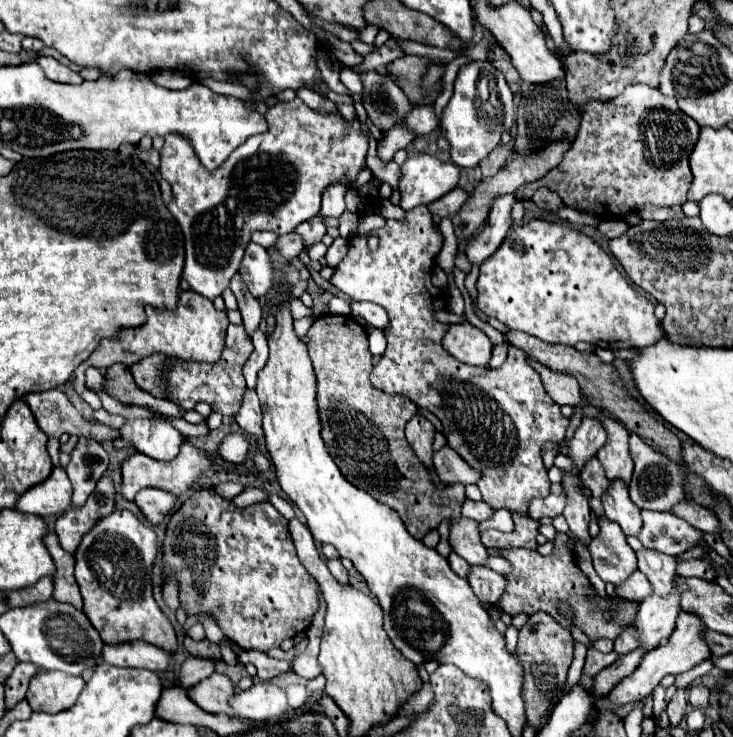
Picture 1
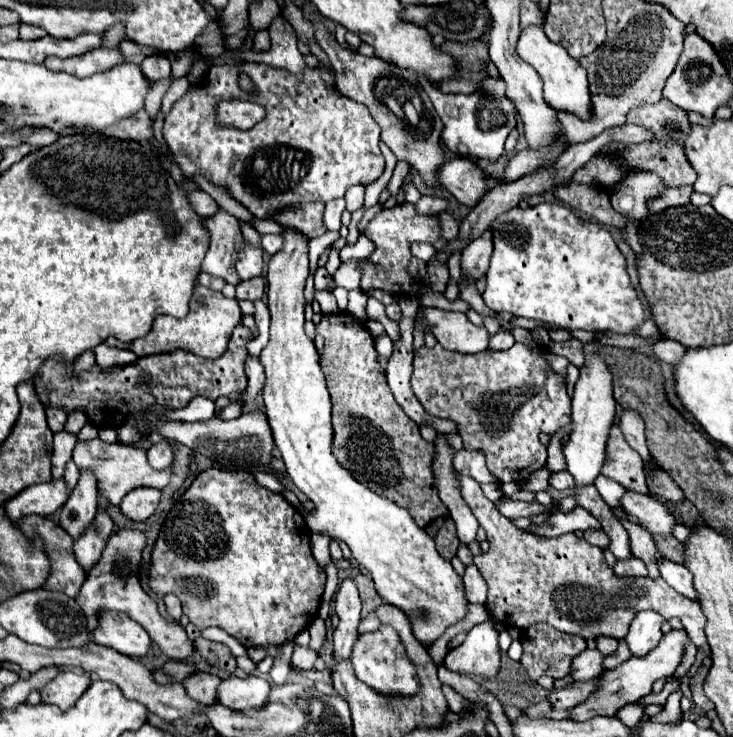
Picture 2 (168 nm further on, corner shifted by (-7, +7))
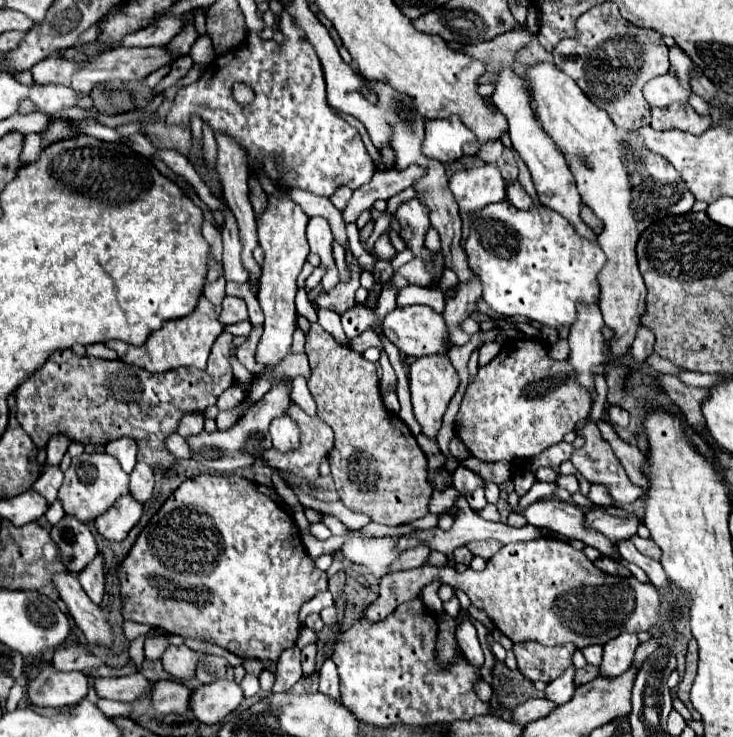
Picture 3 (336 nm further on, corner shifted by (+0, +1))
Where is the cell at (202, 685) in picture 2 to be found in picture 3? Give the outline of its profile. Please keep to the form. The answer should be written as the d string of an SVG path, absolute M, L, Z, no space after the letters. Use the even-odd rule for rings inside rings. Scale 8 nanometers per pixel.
M157 680L153 684L151 702L159 714L185 714L189 712L189 694L183 684L173 680Z

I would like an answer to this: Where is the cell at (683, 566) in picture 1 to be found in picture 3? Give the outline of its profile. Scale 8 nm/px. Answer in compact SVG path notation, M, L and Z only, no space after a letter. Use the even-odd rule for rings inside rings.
M633 536L633 538L629 538L635 546L637 546L637 550L641 552L641 554L647 554L649 558L655 558L655 560L659 560L661 558L661 550L659 550L659 546L649 538L649 540L645 540L645 538L639 538L639 536Z

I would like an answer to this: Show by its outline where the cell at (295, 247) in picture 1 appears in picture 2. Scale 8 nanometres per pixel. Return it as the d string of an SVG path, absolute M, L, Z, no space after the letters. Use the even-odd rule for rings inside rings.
M264 234L262 236L262 248L268 252L268 254L276 254L280 252L284 246L284 238L280 234Z

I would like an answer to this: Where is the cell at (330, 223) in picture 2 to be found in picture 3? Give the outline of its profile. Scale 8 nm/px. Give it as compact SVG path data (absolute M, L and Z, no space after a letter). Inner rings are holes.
M311 218L307 226L307 242L311 246L311 252L319 254L321 264L325 268L325 276L321 280L325 290L331 290L337 282L337 268L335 268L335 258L333 258L333 234L329 228L329 222L325 218Z

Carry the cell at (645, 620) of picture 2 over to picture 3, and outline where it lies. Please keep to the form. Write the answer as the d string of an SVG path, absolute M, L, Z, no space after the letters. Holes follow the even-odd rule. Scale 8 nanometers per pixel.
M619 634L603 646L603 662L599 666L599 676L615 678L629 670L633 662L633 654L639 646L635 634Z

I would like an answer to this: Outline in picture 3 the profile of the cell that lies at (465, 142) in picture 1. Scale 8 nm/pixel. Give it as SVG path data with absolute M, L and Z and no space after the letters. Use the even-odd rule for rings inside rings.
M459 118L425 122L425 140L421 152L427 158L447 164L459 160L463 154L463 146L469 142L473 142L473 132L463 126Z

